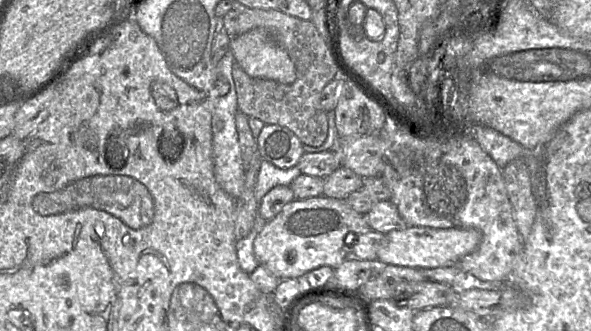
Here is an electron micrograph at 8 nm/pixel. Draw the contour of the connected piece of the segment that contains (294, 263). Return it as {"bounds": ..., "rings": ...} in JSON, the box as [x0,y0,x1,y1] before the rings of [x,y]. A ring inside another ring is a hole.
{"bounds":[254,197,372,279],"rings":[[[311,197],[295,199],[287,204],[281,212],[265,223],[254,240],[254,254],[259,265],[264,265],[272,274],[279,279],[304,278],[311,270],[320,266],[330,266],[333,269],[341,265],[351,257],[351,243],[357,235],[372,230],[366,220],[365,214],[353,210],[345,200],[325,197]]]}

